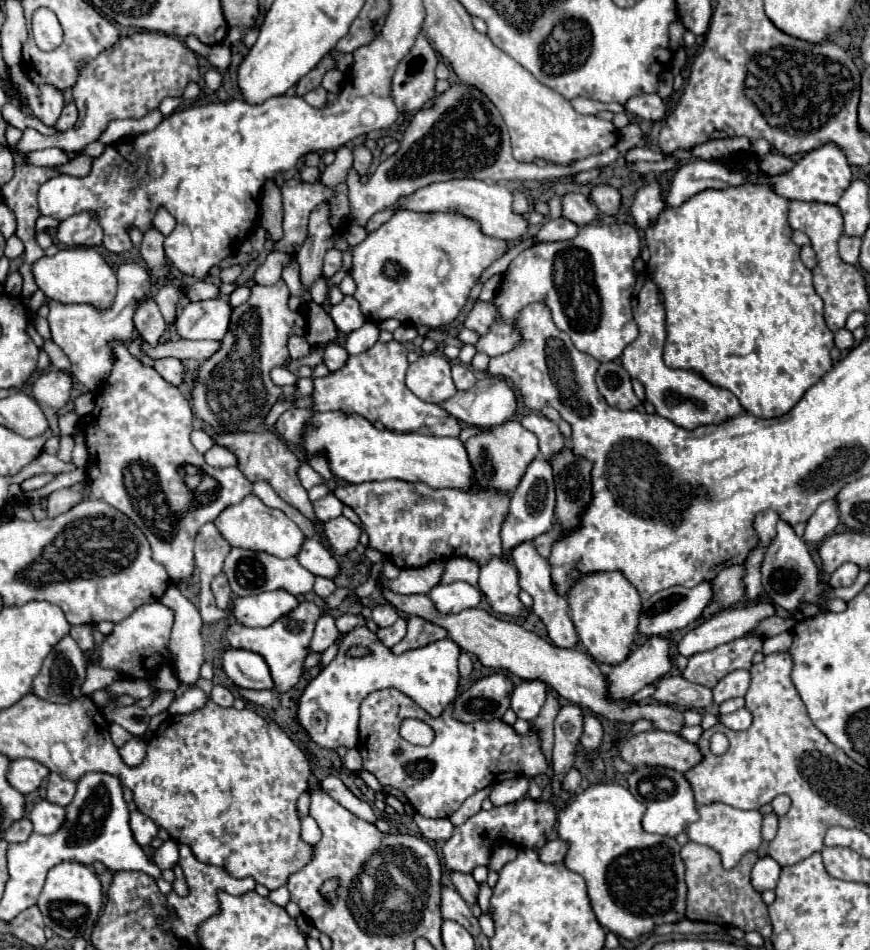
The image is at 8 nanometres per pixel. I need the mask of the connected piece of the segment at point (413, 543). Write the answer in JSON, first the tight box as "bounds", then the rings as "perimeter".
{"bounds":[333,420,539,568],"perimeter":[[[509,420],[489,432],[481,432],[465,442],[469,460],[477,468],[477,492],[461,490],[433,490],[425,484],[409,484],[403,480],[383,480],[383,482],[363,482],[363,484],[343,484],[333,492],[335,496],[361,518],[361,526],[369,536],[369,546],[383,552],[389,562],[397,568],[417,568],[433,560],[443,560],[443,556],[467,556],[477,564],[485,564],[491,556],[503,554],[501,526],[509,512],[509,496],[517,488],[521,474],[533,458],[539,456],[537,438],[525,430],[517,420]]]}

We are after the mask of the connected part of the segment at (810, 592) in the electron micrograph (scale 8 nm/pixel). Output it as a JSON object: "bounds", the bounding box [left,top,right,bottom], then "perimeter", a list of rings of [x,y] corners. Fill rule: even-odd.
{"bounds":[761,520,829,610],"perimeter":[[[785,520],[777,522],[777,534],[765,550],[765,558],[761,564],[761,582],[771,602],[785,610],[795,610],[801,602],[821,604],[819,594],[829,590],[829,586],[819,588],[819,570],[811,560],[805,542],[795,534],[795,530]]]}

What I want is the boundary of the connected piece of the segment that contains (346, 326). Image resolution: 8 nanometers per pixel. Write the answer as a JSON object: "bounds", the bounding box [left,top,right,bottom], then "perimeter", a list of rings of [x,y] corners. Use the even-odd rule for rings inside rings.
{"bounds":[329,296,367,334],"perimeter":[[[345,296],[341,304],[331,306],[329,316],[333,318],[337,330],[341,330],[341,332],[345,332],[345,334],[349,334],[349,332],[361,328],[361,326],[365,324],[365,320],[367,320],[367,318],[361,314],[361,310],[359,310],[359,306],[357,306],[357,300],[355,300],[353,296]]]}

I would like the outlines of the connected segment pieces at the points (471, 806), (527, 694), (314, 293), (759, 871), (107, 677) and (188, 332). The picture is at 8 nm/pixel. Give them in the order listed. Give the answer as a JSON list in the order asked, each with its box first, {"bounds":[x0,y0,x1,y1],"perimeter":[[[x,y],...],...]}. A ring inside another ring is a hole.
[{"bounds":[449,786,491,826],"perimeter":[[[489,786],[489,788],[485,788],[485,790],[475,792],[473,796],[469,796],[469,798],[463,802],[463,806],[461,806],[455,814],[451,814],[451,816],[449,816],[451,824],[453,824],[453,826],[459,826],[459,824],[463,824],[469,816],[477,814],[477,812],[481,810],[481,802],[489,796],[489,792],[491,792],[491,786]]]},{"bounds":[511,680,547,720],"perimeter":[[[523,680],[511,694],[511,708],[523,720],[535,720],[547,696],[547,684],[543,680]]]},{"bounds":[311,278,327,304],"perimeter":[[[319,278],[313,288],[311,288],[311,298],[319,304],[323,304],[323,300],[327,298],[327,280],[325,278]]]},{"bounds":[751,856,781,892],"perimeter":[[[771,856],[759,858],[753,866],[753,872],[751,872],[751,882],[753,882],[755,890],[757,892],[773,890],[779,882],[779,872],[781,872],[781,866]]]},{"bounds":[81,666,121,696],"perimeter":[[[89,666],[87,668],[87,678],[81,684],[81,694],[91,696],[95,690],[101,690],[113,682],[121,680],[121,672],[117,670],[109,670],[109,668],[97,668],[97,666]]]},{"bounds":[177,298,231,340],"perimeter":[[[223,298],[189,302],[177,316],[177,334],[185,340],[219,340],[229,328],[231,310]]]}]

